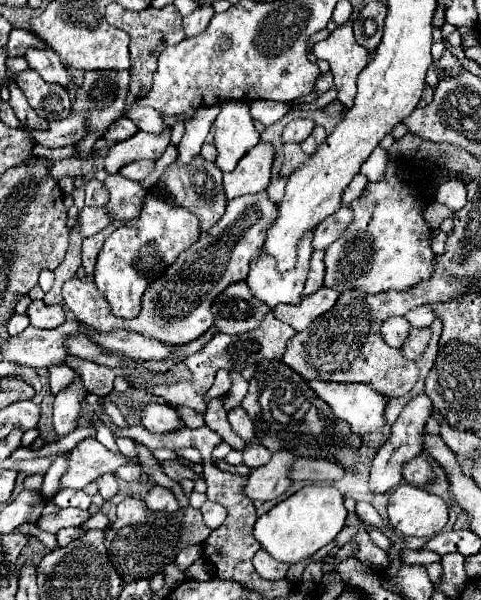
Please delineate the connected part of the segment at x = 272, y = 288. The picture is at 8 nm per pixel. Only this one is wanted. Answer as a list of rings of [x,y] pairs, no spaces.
[[[308,230],[308,232],[304,234],[304,238],[298,242],[298,248],[296,248],[298,256],[296,256],[296,266],[294,266],[294,270],[280,272],[280,270],[276,268],[276,260],[274,260],[270,254],[266,254],[264,250],[258,252],[258,256],[250,262],[250,274],[248,274],[248,278],[246,278],[246,284],[248,284],[248,288],[252,290],[252,294],[254,294],[256,300],[264,302],[264,304],[270,306],[270,308],[274,308],[274,306],[278,306],[278,304],[298,306],[298,304],[302,302],[302,290],[304,290],[304,282],[306,282],[306,276],[308,276],[310,254],[314,252],[314,248],[312,248],[312,234],[314,234],[314,230]]]

